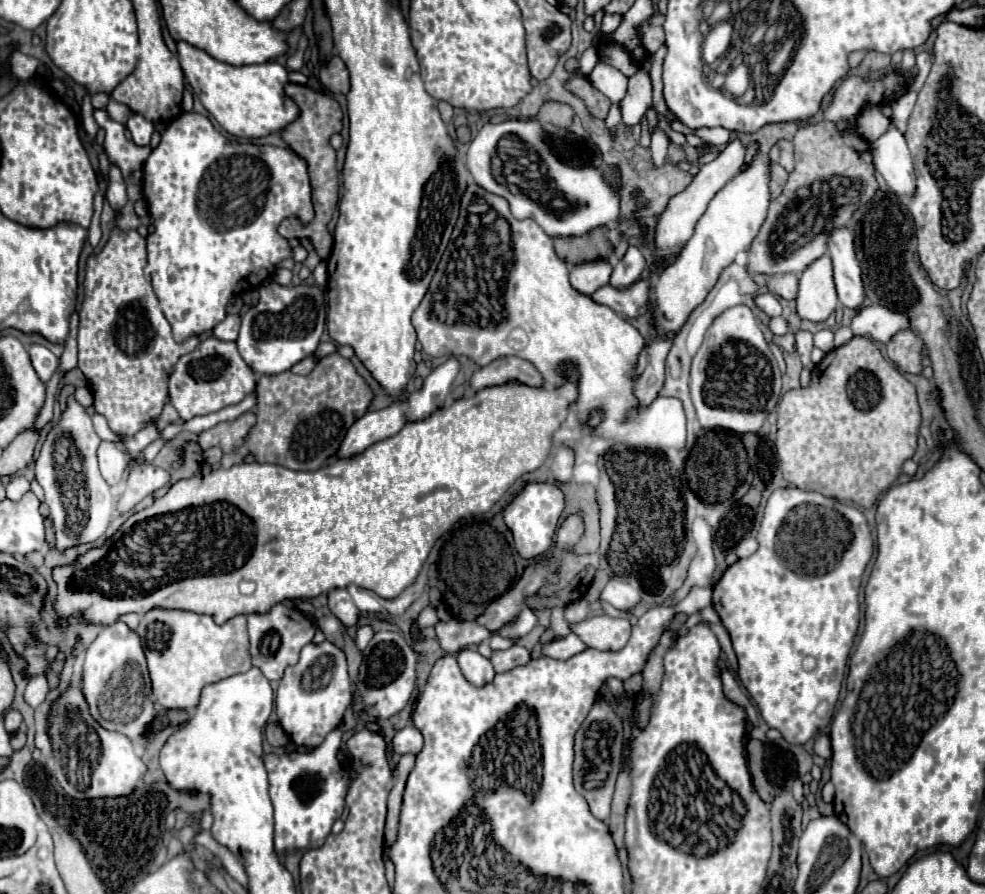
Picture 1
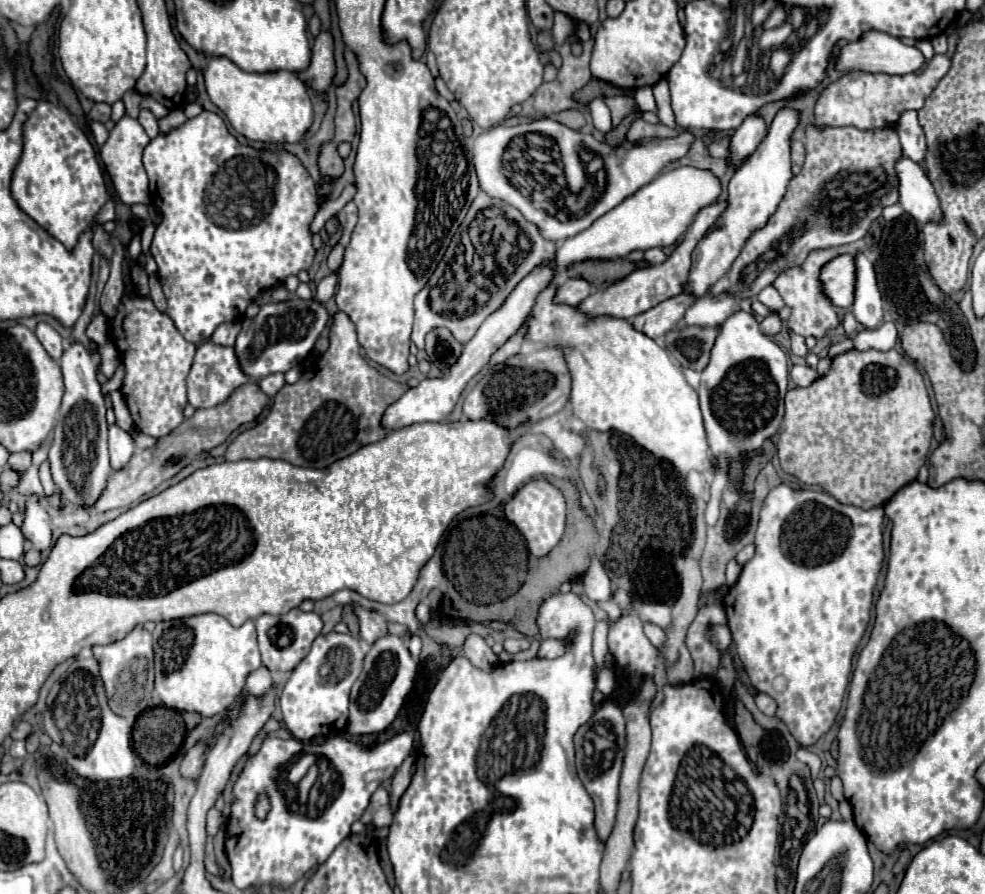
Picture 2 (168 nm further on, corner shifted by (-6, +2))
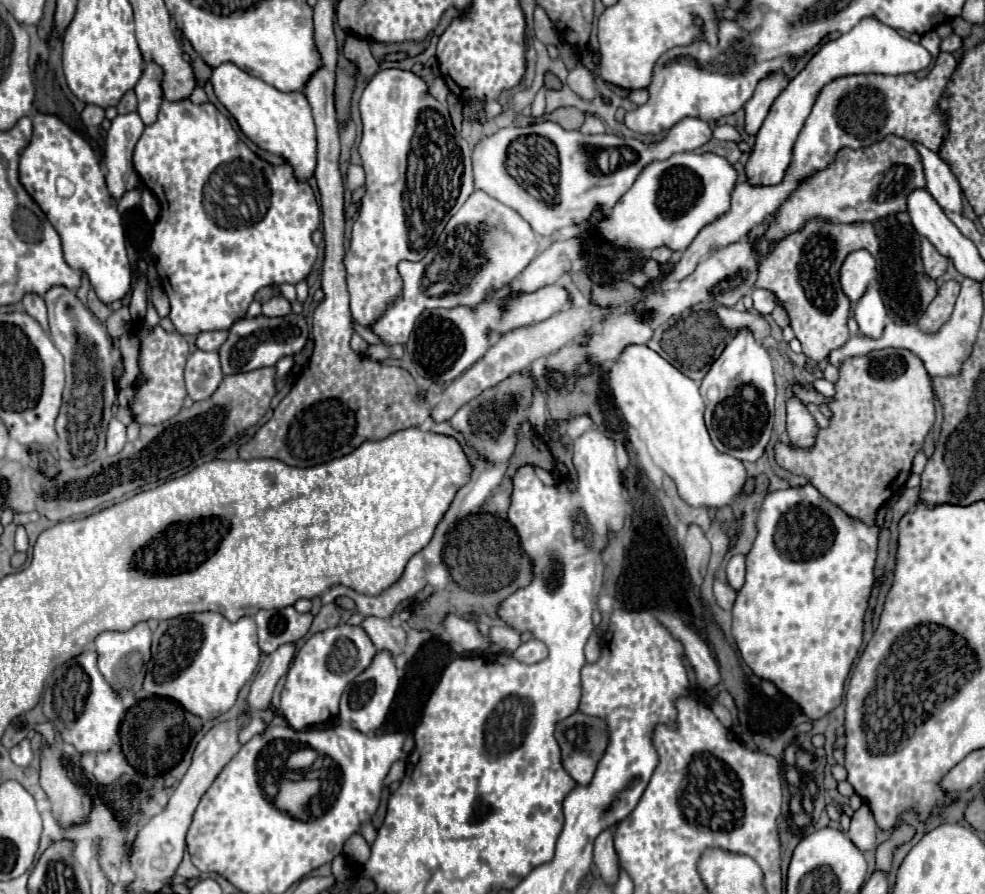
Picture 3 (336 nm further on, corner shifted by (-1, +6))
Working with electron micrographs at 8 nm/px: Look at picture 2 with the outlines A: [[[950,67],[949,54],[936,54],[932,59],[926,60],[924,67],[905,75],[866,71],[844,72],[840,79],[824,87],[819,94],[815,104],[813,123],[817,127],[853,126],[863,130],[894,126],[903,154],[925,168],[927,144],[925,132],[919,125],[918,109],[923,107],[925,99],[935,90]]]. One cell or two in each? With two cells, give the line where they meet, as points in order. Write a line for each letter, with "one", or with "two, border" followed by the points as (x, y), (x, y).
A: two, border (917, 110), (905, 110), (898, 117), (894, 126)

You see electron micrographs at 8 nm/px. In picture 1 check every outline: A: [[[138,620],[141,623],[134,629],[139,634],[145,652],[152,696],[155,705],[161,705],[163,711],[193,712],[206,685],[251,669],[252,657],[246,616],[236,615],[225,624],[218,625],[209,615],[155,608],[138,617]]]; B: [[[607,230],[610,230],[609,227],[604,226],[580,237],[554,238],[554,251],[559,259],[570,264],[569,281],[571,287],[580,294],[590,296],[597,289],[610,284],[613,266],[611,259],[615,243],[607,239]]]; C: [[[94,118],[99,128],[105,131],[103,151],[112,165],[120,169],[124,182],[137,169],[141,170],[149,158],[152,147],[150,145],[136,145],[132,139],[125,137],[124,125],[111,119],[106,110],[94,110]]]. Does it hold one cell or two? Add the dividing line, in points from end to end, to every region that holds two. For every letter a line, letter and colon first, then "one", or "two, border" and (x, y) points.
A: one
B: two, border (610, 260), (597, 259), (570, 266)
C: one

